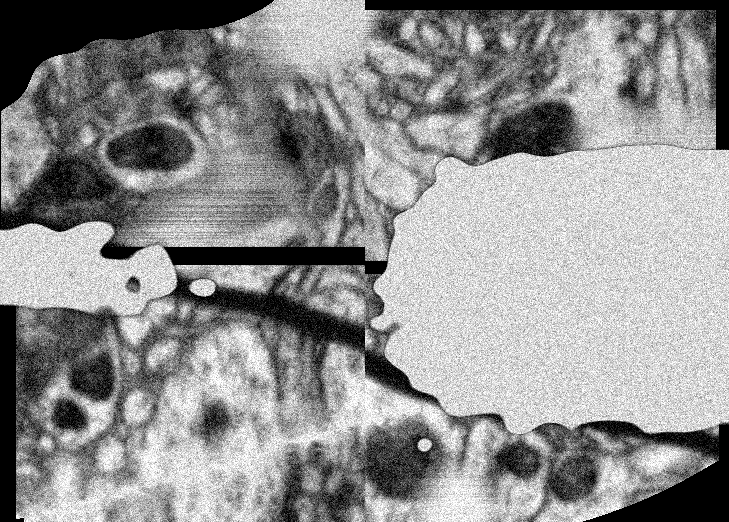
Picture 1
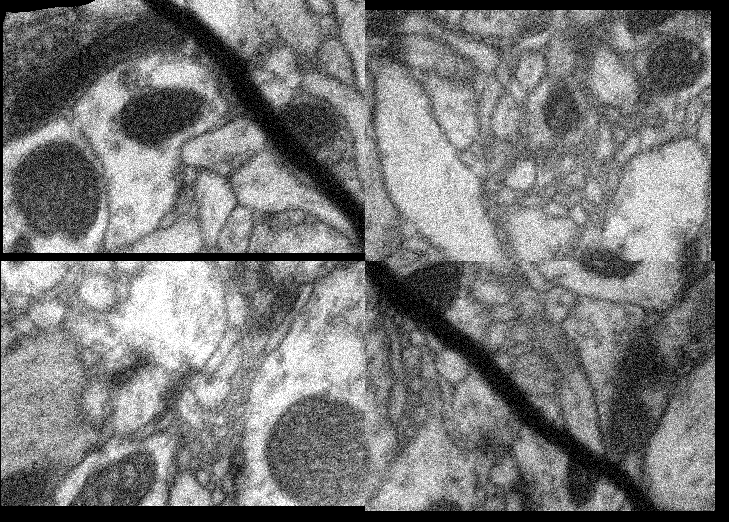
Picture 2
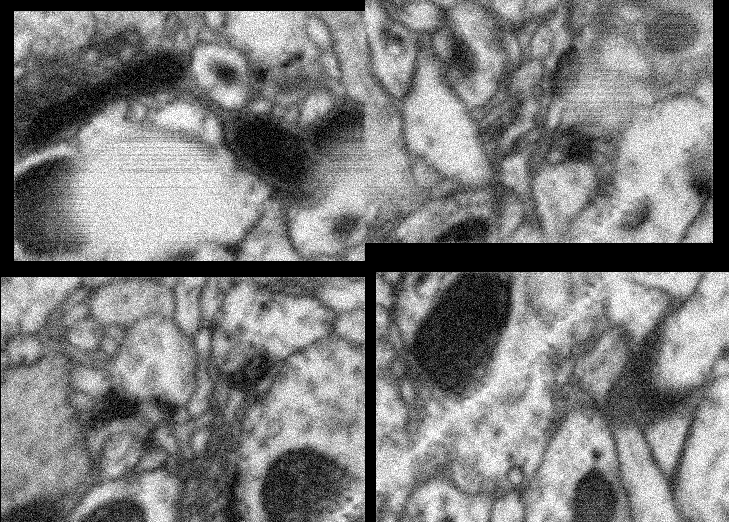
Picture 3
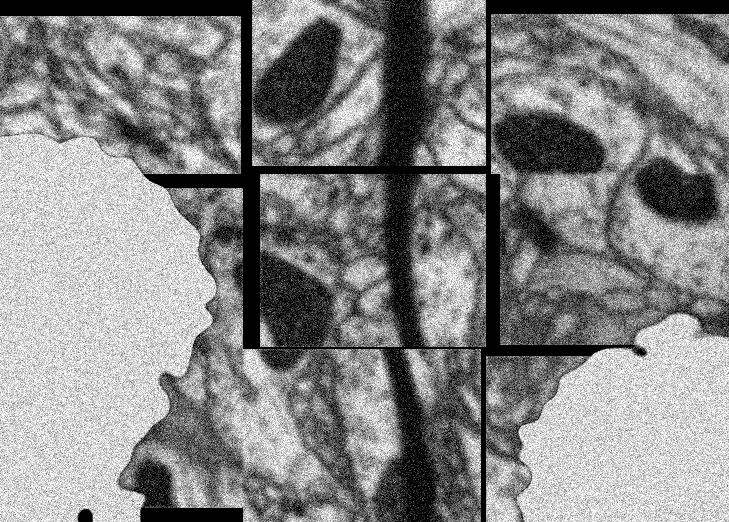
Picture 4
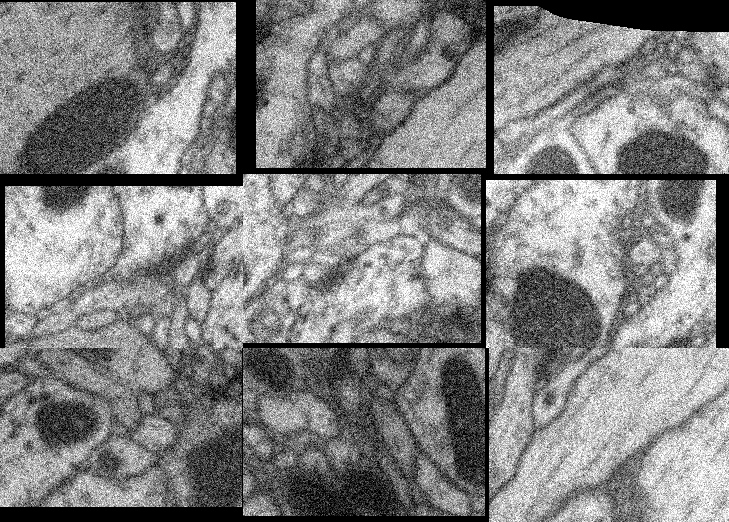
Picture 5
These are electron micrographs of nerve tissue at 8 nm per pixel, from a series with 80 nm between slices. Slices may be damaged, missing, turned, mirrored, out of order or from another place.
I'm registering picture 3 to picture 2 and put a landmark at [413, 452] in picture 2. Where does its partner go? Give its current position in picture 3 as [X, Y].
[423, 490]

